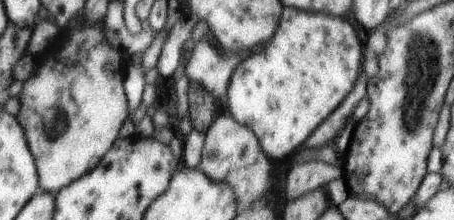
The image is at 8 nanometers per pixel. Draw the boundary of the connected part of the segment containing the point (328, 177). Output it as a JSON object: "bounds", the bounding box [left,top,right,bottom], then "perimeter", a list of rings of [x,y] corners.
{"bounds":[285,161,342,201],"perimeter":[[[307,161],[293,165],[286,176],[285,199],[292,201],[309,191],[325,188],[328,182],[342,176],[342,166],[330,165],[323,161]]]}

